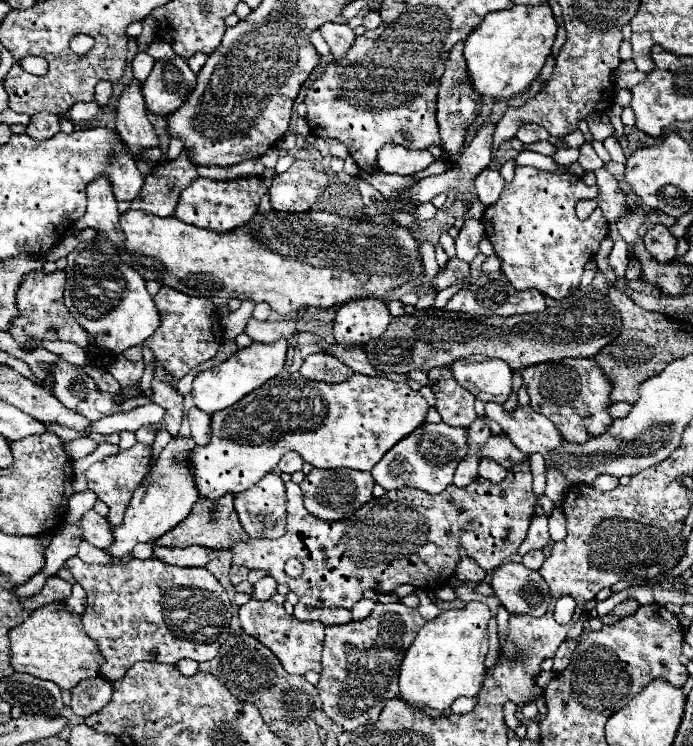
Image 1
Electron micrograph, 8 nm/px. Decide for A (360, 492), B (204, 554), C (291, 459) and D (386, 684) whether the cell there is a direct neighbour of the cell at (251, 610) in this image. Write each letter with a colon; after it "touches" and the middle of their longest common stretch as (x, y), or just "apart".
A: apart
B: apart
C: apart
D: touches (321, 650)

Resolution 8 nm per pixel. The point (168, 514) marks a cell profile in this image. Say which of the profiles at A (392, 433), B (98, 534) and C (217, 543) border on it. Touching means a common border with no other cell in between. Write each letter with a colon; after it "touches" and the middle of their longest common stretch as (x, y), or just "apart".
A: touches (193, 472)
B: touches (113, 537)
C: touches (178, 523)

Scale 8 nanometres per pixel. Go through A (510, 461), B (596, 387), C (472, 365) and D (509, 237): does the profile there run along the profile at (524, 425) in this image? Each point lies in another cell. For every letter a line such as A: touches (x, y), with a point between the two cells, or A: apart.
A: touches (515, 445)
B: touches (549, 419)
C: touches (493, 402)
D: apart

